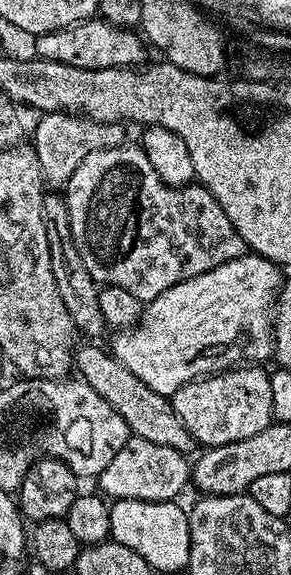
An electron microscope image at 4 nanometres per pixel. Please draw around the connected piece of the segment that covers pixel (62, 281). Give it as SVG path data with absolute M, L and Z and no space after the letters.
M46 193L43 197L43 219L45 220L46 238L50 242L50 260L53 263L53 278L56 281L57 292L65 303L65 308L74 320L76 329L89 340L99 340L107 327L104 324L104 317L101 315L99 302L99 288L85 268L80 253L77 252L76 244L72 240L72 230L69 224L68 206L66 199L59 193Z

